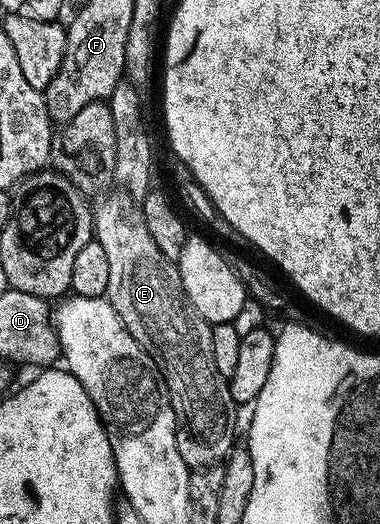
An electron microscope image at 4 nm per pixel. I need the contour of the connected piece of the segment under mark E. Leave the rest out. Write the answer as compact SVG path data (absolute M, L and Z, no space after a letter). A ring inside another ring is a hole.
M112 190L100 198L94 204L94 239L100 243L102 250L106 250L106 259L110 262L110 286L106 298L142 350L156 359L156 367L164 377L172 399L172 409L176 412L178 454L182 454L189 466L219 465L234 447L232 439L236 436L236 420L232 417L234 405L228 381L225 376L218 374L218 366L214 366L214 349L210 339L212 325L202 318L202 314L198 314L198 310L194 310L182 286L177 261L166 258L166 254L158 250L154 238L150 238L144 213L130 194L123 190Z

